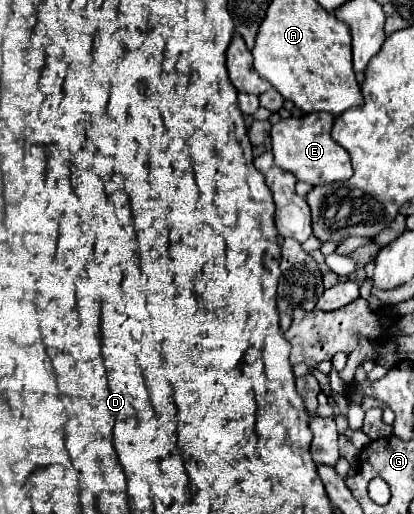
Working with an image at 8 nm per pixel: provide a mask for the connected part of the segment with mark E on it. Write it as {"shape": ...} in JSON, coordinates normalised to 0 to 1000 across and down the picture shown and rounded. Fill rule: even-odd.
{"shape":[[[744,220],[734,228],[696,228],[671,235],[652,255],[667,321],[700,333],[720,352],[749,360],[836,352],[850,340],[850,317],[841,294],[797,267],[802,243],[807,224],[797,220]]]}

